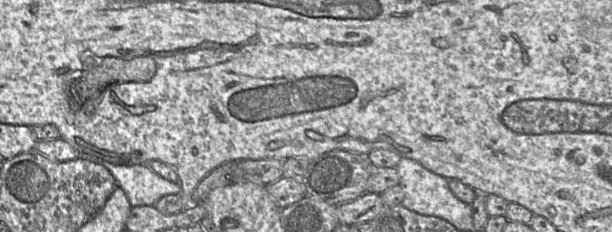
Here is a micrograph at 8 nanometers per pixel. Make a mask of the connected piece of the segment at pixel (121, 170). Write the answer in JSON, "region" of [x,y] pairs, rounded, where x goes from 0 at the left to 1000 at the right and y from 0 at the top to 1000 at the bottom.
{"region":[[[134,659],[132,681],[173,720],[188,767],[190,797],[201,815],[216,888],[252,884],[270,841],[296,828],[291,789],[263,763],[242,711],[193,711]]]}

